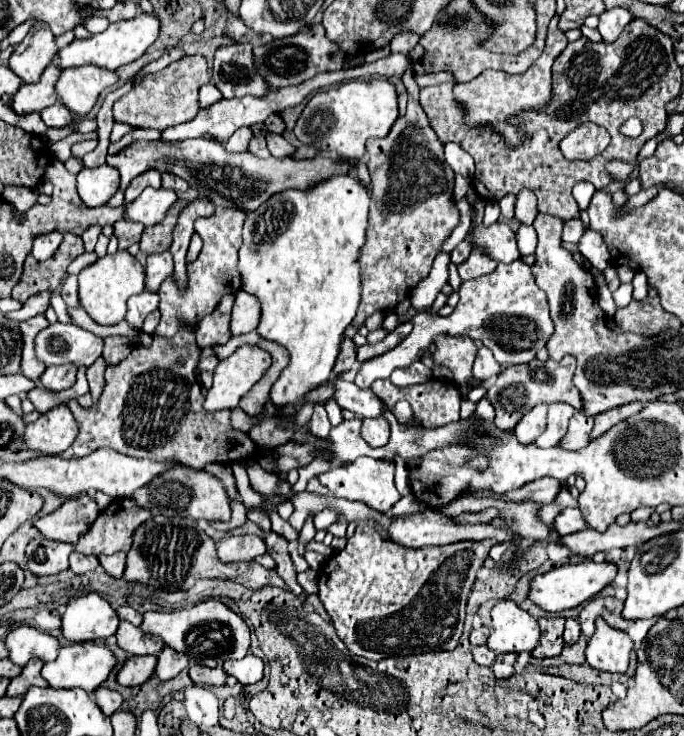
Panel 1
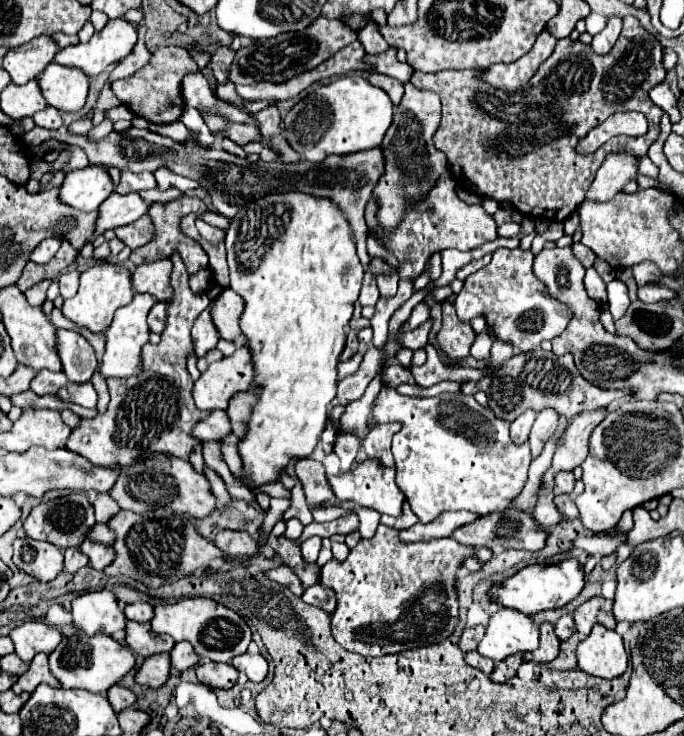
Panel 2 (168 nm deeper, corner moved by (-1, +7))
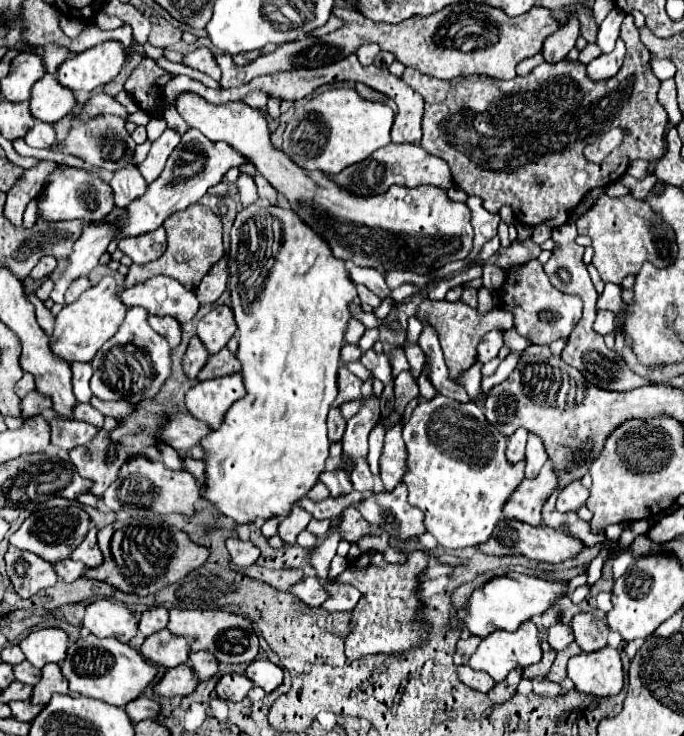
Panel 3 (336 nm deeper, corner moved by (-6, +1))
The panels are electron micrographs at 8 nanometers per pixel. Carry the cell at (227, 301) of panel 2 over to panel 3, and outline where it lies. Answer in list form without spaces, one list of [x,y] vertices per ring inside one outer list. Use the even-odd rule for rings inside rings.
[[[225,305],[211,309],[199,321],[199,327],[197,327],[197,335],[211,355],[221,351],[235,331],[237,331],[235,317],[231,313],[231,307],[225,307]]]

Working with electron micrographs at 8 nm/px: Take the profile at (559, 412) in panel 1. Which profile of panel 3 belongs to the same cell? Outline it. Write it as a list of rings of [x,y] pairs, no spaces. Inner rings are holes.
[[[529,435],[527,451],[525,451],[525,477],[527,479],[535,477],[545,461],[547,461],[547,453],[543,449],[541,439],[537,435]]]

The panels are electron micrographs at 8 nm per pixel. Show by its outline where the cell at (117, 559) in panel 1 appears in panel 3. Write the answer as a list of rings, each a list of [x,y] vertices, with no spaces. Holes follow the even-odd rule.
[[[89,529],[87,539],[83,539],[83,543],[71,553],[71,559],[77,559],[81,563],[85,563],[87,567],[99,567],[101,565],[101,551],[97,547],[97,529]]]

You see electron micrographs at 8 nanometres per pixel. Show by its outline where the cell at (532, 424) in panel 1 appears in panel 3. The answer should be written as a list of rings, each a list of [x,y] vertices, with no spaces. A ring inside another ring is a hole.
[[[517,429],[507,443],[507,461],[511,463],[519,463],[525,459],[525,443],[527,443],[527,431],[525,429]]]

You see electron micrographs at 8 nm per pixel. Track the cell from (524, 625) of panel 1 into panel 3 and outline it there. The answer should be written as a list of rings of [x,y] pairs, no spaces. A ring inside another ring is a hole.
[[[525,621],[513,633],[495,631],[489,637],[485,637],[479,643],[477,651],[471,655],[469,667],[475,669],[475,671],[485,671],[487,675],[493,677],[495,683],[501,683],[511,669],[515,669],[515,667],[529,667],[529,665],[537,663],[539,659],[541,659],[541,637],[539,637],[539,631],[537,631],[537,627],[531,621]]]

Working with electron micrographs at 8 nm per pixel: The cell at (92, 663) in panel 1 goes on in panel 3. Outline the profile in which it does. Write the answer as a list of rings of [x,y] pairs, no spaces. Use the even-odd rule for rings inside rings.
[[[95,635],[75,641],[69,647],[61,667],[63,675],[69,679],[69,691],[111,703],[115,707],[125,707],[129,701],[141,697],[145,687],[157,675],[157,667],[141,657],[141,653],[135,651],[131,645],[125,645],[117,639],[99,639]]]

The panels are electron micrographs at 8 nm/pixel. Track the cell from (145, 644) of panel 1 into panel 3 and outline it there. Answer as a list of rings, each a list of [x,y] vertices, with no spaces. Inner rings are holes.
[[[167,629],[147,637],[141,647],[141,655],[147,661],[161,665],[165,669],[185,663],[189,659],[189,653],[191,653],[191,649],[189,649],[189,643],[185,641],[185,637],[175,637]]]

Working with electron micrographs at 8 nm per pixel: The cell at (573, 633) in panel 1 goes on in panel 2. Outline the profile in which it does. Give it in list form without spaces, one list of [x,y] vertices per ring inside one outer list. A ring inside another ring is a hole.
[[[562,615],[558,621],[556,621],[556,625],[554,625],[554,629],[556,629],[556,635],[558,635],[558,639],[560,641],[566,641],[572,633],[574,633],[574,619],[572,619],[572,615]]]

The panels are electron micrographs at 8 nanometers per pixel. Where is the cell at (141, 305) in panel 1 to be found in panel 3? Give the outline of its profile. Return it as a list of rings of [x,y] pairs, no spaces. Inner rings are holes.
[[[131,307],[119,331],[97,351],[91,361],[93,377],[91,391],[103,401],[127,401],[139,405],[145,399],[153,399],[171,375],[171,347],[155,333],[147,323],[147,311]]]

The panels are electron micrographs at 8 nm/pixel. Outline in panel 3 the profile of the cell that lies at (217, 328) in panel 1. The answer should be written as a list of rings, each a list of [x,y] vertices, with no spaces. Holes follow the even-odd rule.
[[[193,337],[189,341],[189,347],[187,347],[185,355],[183,355],[183,371],[185,371],[185,375],[189,379],[195,379],[197,373],[201,371],[201,367],[205,365],[207,357],[209,357],[209,353],[203,347],[203,343],[199,341],[199,337]]]

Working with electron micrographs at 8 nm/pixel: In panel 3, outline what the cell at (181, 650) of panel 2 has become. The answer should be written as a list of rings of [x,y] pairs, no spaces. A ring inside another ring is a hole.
[[[207,651],[191,653],[189,655],[189,665],[197,673],[199,681],[213,679],[217,675],[217,671],[219,671],[219,661],[215,661],[215,655],[213,653],[207,653]]]

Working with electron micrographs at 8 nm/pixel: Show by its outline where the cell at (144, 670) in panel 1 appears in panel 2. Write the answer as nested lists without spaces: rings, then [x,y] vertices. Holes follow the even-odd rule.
[[[162,653],[146,657],[134,679],[142,687],[162,687],[168,677],[170,677],[170,655]]]

